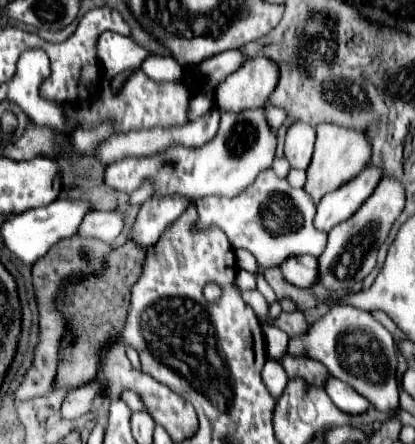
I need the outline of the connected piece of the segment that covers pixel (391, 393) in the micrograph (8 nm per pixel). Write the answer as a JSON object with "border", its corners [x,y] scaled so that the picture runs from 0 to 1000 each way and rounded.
{"border":[[[829,682],[800,687],[771,723],[747,732],[742,755],[728,755],[723,764],[699,764],[694,786],[742,786],[742,804],[781,818],[800,849],[853,872],[896,908],[901,921],[940,926],[959,917],[954,777],[940,745],[887,700]]]}

